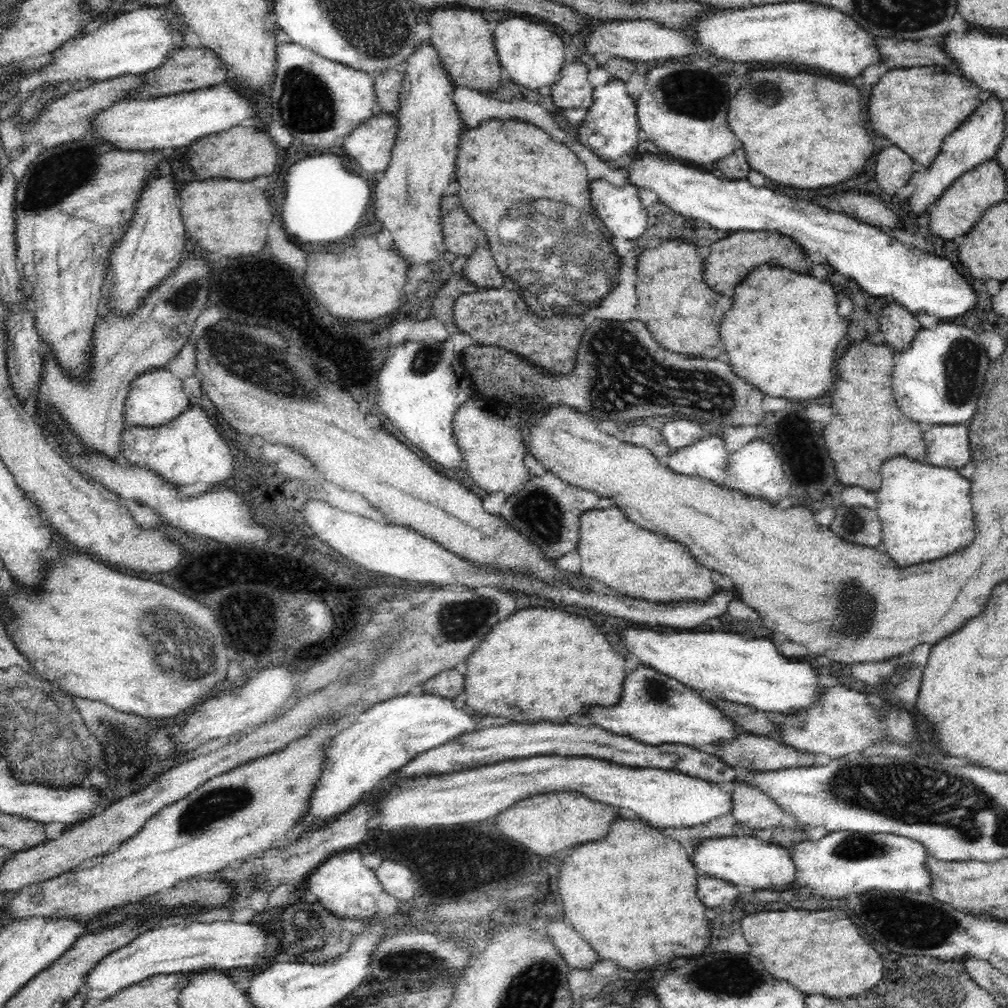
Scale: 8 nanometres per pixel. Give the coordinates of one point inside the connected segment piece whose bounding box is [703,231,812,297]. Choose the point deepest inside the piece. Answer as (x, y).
(732, 258)

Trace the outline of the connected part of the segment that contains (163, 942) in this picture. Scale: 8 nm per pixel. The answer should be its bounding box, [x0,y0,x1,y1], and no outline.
[77,920,280,1006]

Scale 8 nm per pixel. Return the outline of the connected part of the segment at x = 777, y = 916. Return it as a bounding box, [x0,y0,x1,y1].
[742,912,884,999]

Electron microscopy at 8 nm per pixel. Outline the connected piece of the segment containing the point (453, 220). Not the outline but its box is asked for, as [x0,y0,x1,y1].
[442,207,486,256]

